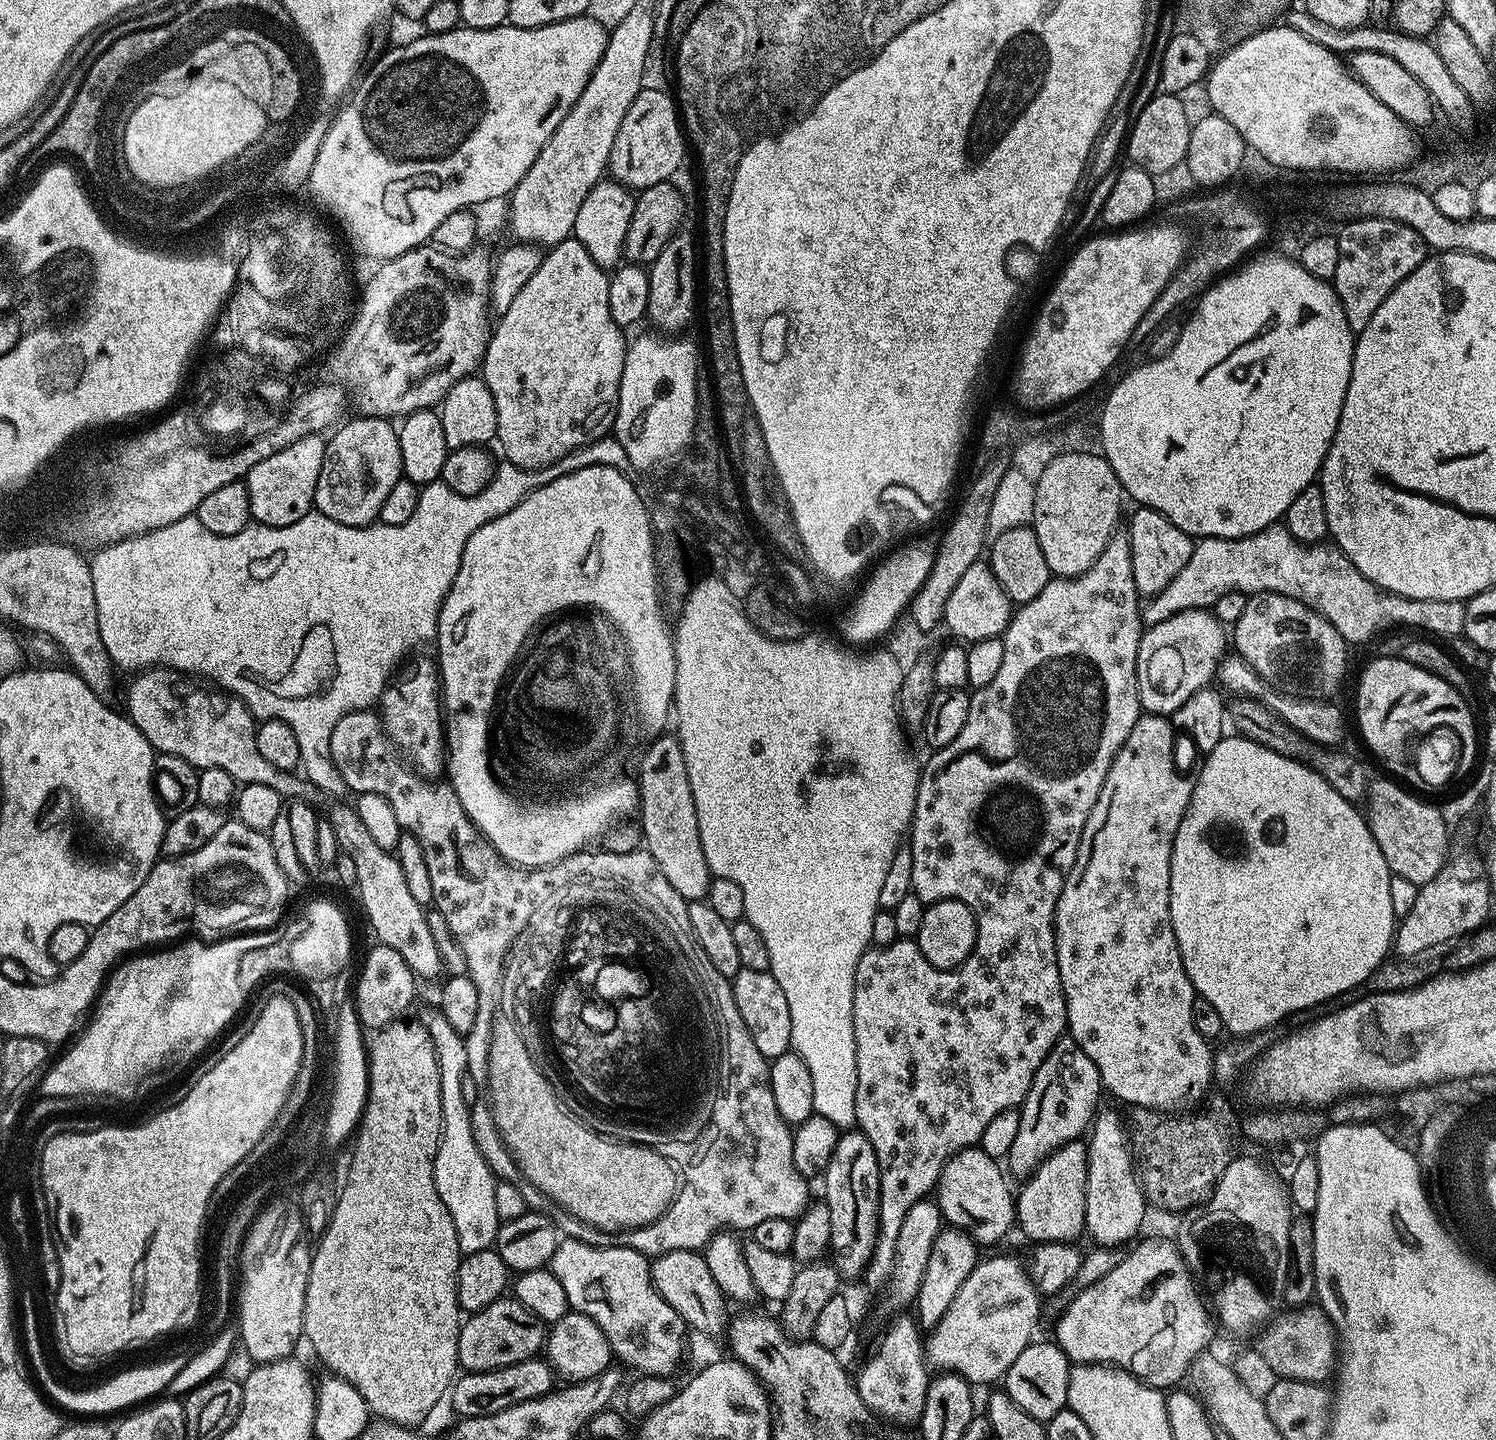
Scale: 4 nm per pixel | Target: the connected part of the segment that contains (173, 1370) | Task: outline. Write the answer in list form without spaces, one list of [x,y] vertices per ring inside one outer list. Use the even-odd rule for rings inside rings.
[[[32,1340],[32,1353],[26,1356],[26,1364],[30,1369],[31,1375],[34,1377],[35,1383],[39,1385],[43,1395],[47,1397],[53,1405],[59,1406],[61,1409],[69,1408],[72,1412],[80,1412],[76,1414],[104,1414],[100,1412],[120,1411],[120,1413],[123,1413],[133,1406],[143,1405],[153,1398],[159,1397],[161,1393],[163,1393],[160,1391],[162,1391],[176,1375],[183,1373],[186,1368],[181,1362],[164,1364],[160,1367],[155,1366],[153,1362],[148,1362],[146,1366],[142,1368],[128,1368],[125,1372],[120,1372],[117,1376],[110,1377],[105,1384],[100,1384],[97,1388],[88,1388],[85,1392],[75,1392],[74,1389],[67,1388],[64,1384],[59,1384],[59,1382],[52,1377],[54,1376],[53,1369],[49,1368],[48,1365],[42,1365],[40,1358],[45,1353],[46,1348],[42,1340]]]

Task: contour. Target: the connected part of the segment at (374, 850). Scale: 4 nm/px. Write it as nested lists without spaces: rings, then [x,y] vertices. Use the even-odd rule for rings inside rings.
[[[338,806],[328,813],[328,819],[334,826],[341,851],[353,859],[355,870],[355,889],[358,890],[363,908],[366,910],[376,940],[402,955],[410,970],[421,981],[432,980],[443,973],[444,962],[434,946],[434,934],[430,934],[428,912],[425,905],[414,902],[403,877],[402,866],[398,865],[395,855],[379,846],[370,835],[355,809],[351,806]]]

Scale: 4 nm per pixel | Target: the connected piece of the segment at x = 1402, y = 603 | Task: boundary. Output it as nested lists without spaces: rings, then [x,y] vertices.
[[[1273,526],[1253,536],[1244,536],[1240,540],[1227,540],[1226,538],[1203,537],[1193,547],[1190,562],[1178,570],[1178,574],[1162,591],[1151,597],[1143,605],[1142,620],[1145,625],[1151,626],[1158,622],[1166,622],[1166,618],[1174,618],[1174,614],[1194,610],[1195,608],[1211,609],[1224,594],[1231,591],[1255,594],[1257,592],[1277,592],[1283,596],[1293,596],[1301,600],[1307,608],[1313,608],[1349,645],[1355,646],[1363,640],[1371,638],[1375,632],[1383,628],[1392,628],[1395,624],[1409,624],[1412,628],[1421,628],[1421,633],[1440,636],[1464,636],[1464,623],[1466,622],[1465,601],[1463,600],[1411,600],[1405,596],[1396,596],[1378,588],[1374,582],[1365,578],[1353,564],[1345,557],[1343,552],[1335,546],[1321,542],[1307,546],[1299,544],[1287,528]]]

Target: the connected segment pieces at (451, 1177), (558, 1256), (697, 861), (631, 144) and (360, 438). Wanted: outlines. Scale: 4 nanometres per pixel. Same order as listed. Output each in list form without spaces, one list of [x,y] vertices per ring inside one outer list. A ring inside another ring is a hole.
[[[439,1007],[422,1009],[418,1019],[422,1026],[426,1026],[430,1042],[434,1042],[438,1078],[442,1086],[442,1130],[434,1158],[434,1186],[438,1190],[438,1198],[446,1202],[446,1210],[450,1210],[450,1218],[454,1218],[461,1253],[486,1250],[495,1245],[502,1221],[498,1218],[494,1199],[497,1179],[476,1141],[478,1128],[472,1125],[472,1112],[468,1109],[468,1096],[464,1093],[464,1080],[468,1076],[464,1036],[447,1021]]]
[[[561,1239],[560,1245],[554,1250],[550,1270],[562,1282],[562,1290],[566,1290],[568,1307],[571,1311],[581,1312],[590,1317],[606,1334],[612,1347],[613,1357],[621,1365],[629,1369],[637,1368],[637,1373],[645,1376],[671,1377],[680,1355],[684,1352],[684,1319],[658,1294],[652,1284],[652,1266],[649,1257],[638,1254],[638,1250],[619,1248],[619,1246],[594,1246],[581,1240]]]
[[[660,734],[653,740],[656,741],[648,749],[643,749],[638,760],[638,822],[641,824],[642,840],[654,862],[662,869],[662,874],[666,874],[666,882],[670,882],[684,900],[700,902],[707,897],[710,873],[706,854],[702,854],[702,838],[698,834],[698,814],[694,810],[694,794],[686,774],[686,758],[682,758],[682,746],[675,735]]]
[[[663,87],[641,88],[638,98],[626,110],[626,118],[622,118],[622,126],[618,126],[618,138],[614,138],[614,150],[610,150],[608,168],[611,175],[627,188],[641,190],[654,186],[663,180],[671,181],[674,174],[680,168],[680,163],[684,160],[684,144],[686,148],[686,133],[682,127],[678,104],[671,95],[663,92]]]
[[[360,414],[357,417],[357,420],[350,421],[349,419],[341,423],[327,437],[322,458],[322,474],[318,474],[318,486],[314,490],[316,499],[314,508],[315,511],[326,514],[326,518],[342,526],[365,528],[368,524],[377,523],[382,510],[382,502],[386,502],[386,494],[390,494],[394,482],[402,478],[404,467],[402,466],[400,433],[394,427],[393,421],[383,416]]]

